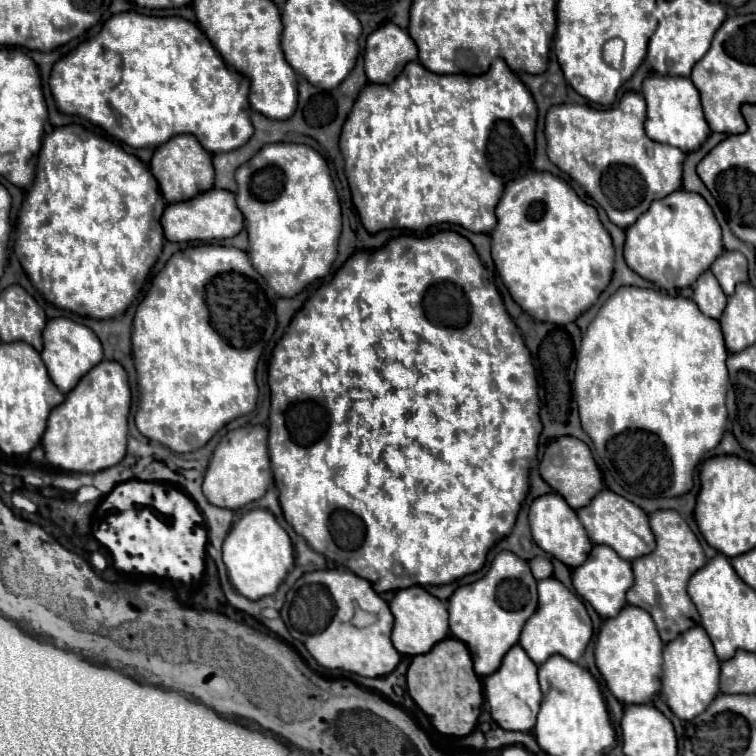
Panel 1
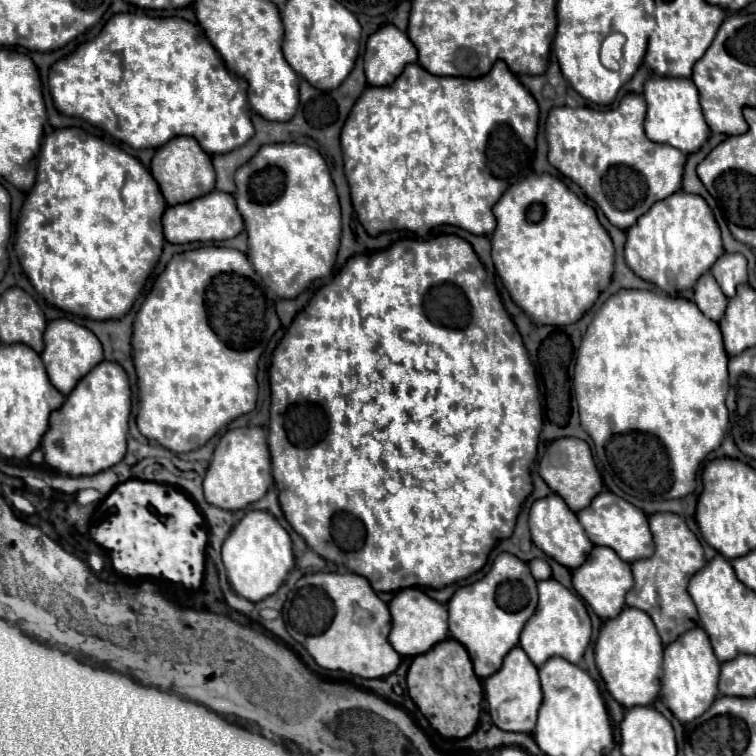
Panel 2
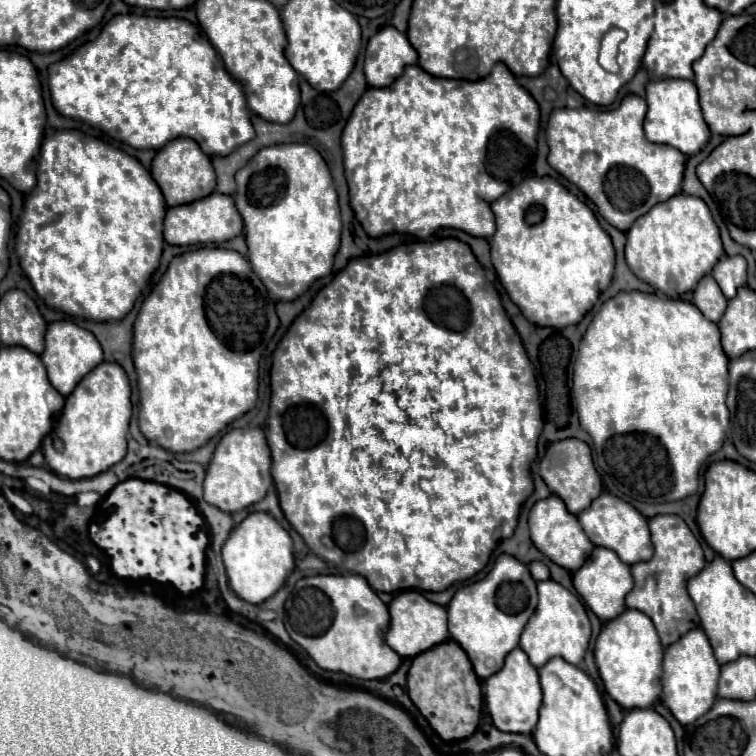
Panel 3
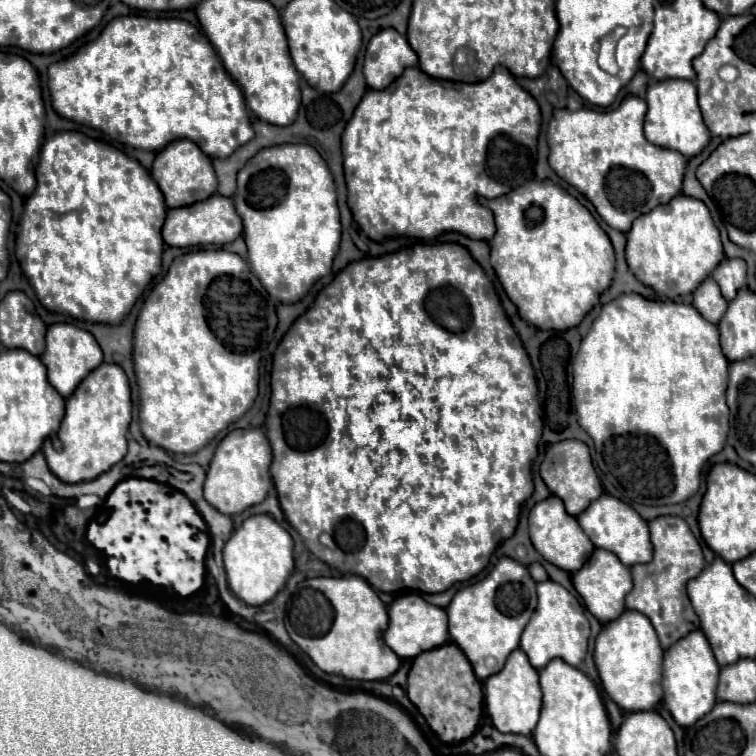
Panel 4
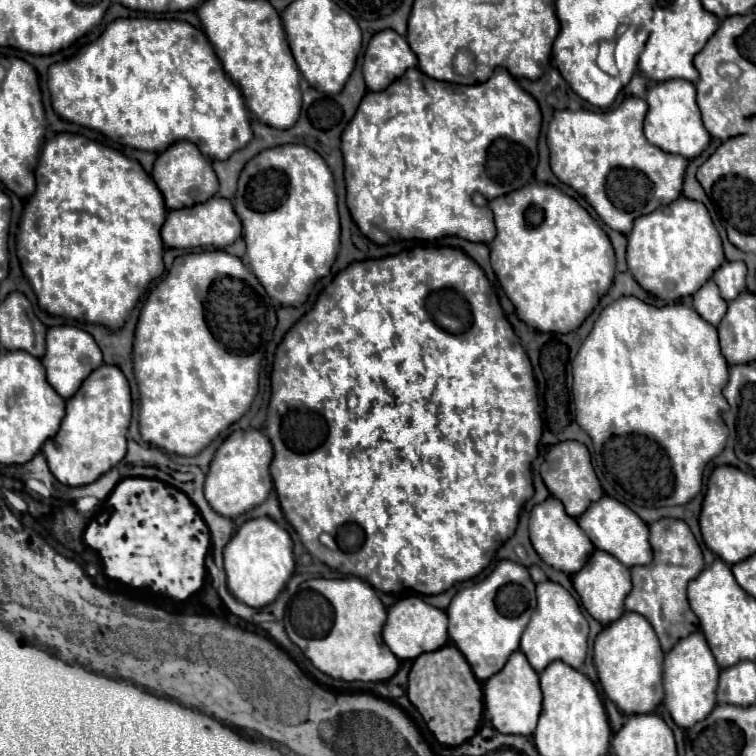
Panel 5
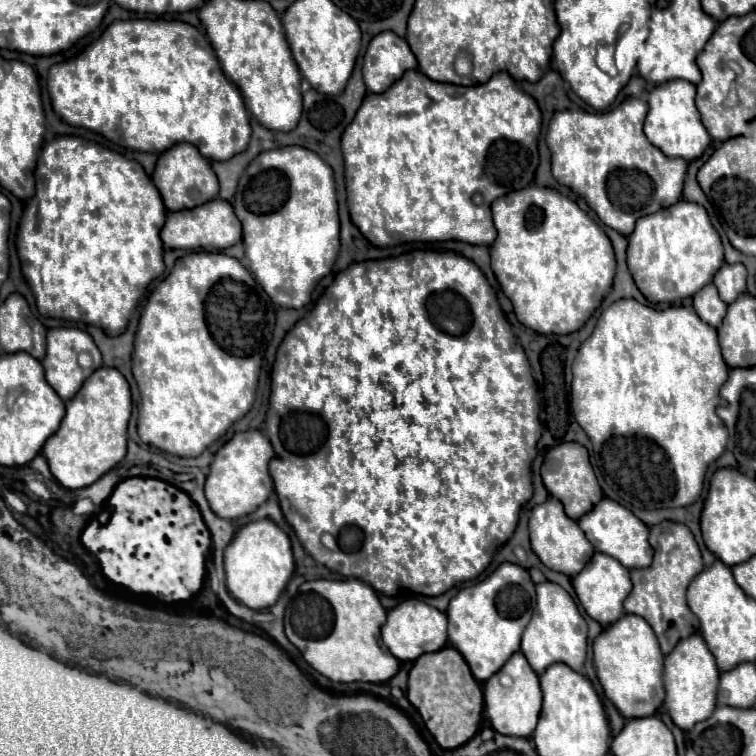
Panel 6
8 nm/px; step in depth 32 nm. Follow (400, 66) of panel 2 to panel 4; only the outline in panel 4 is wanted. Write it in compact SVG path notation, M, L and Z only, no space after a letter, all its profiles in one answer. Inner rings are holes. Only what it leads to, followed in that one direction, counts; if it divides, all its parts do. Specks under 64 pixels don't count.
M384 28L374 34L366 48L364 58L364 76L368 88L380 90L392 84L408 66L416 66L418 56L408 44L406 36L402 36L394 28Z

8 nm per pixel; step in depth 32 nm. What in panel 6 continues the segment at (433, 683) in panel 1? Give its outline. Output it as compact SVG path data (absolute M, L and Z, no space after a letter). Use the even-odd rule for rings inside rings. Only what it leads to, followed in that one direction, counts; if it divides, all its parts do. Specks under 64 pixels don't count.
M454 646L422 654L414 662L408 682L408 700L420 712L426 728L442 748L458 748L466 744L476 734L484 710L482 686L472 676L466 660Z

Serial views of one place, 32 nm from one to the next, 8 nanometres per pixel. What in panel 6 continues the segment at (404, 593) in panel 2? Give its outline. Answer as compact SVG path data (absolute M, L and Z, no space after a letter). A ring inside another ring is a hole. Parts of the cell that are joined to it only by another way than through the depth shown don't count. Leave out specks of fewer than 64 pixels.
M408 598L392 610L388 610L388 620L382 628L382 642L398 660L416 660L420 654L436 652L448 644L446 624L448 618L444 612L428 606L418 598Z

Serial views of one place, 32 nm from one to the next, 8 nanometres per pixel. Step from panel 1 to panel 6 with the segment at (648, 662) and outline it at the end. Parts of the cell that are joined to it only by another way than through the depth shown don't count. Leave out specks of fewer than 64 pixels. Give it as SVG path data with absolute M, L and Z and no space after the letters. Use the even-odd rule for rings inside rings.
M624 614L620 620L604 628L594 640L594 666L606 698L618 708L624 718L652 716L664 702L662 662L656 634L652 626L636 614Z

